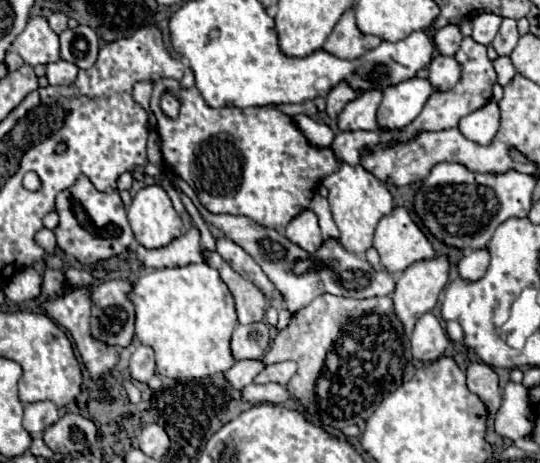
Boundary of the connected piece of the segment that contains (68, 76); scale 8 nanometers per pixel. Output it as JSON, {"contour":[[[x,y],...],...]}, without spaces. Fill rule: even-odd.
{"contour":[[[57,60],[53,64],[47,64],[47,80],[51,86],[69,86],[75,82],[79,68],[71,62]]]}

